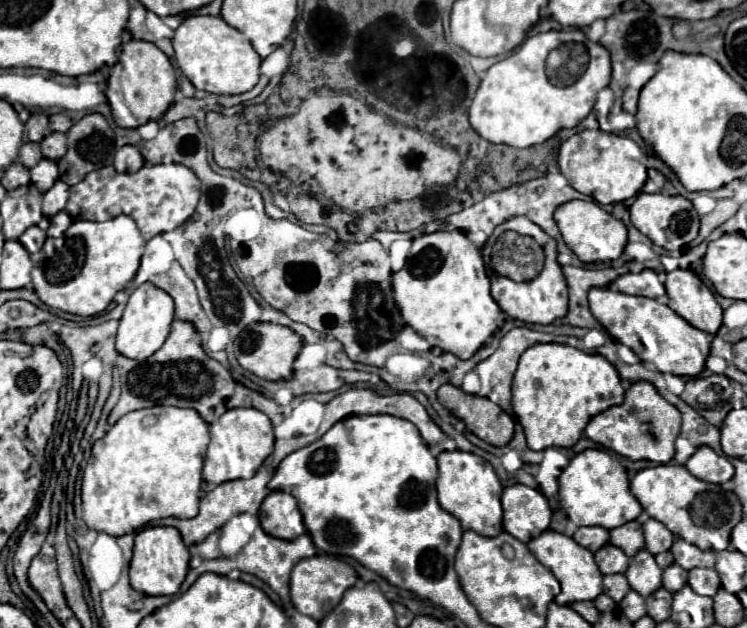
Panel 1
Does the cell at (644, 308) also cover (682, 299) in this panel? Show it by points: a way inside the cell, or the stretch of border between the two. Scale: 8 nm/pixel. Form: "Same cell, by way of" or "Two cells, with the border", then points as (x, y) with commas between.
Two cells, with the border (666, 302), (672, 311), (683, 317), (690, 325), (700, 329), (700, 331), (705, 331), (712, 337)

